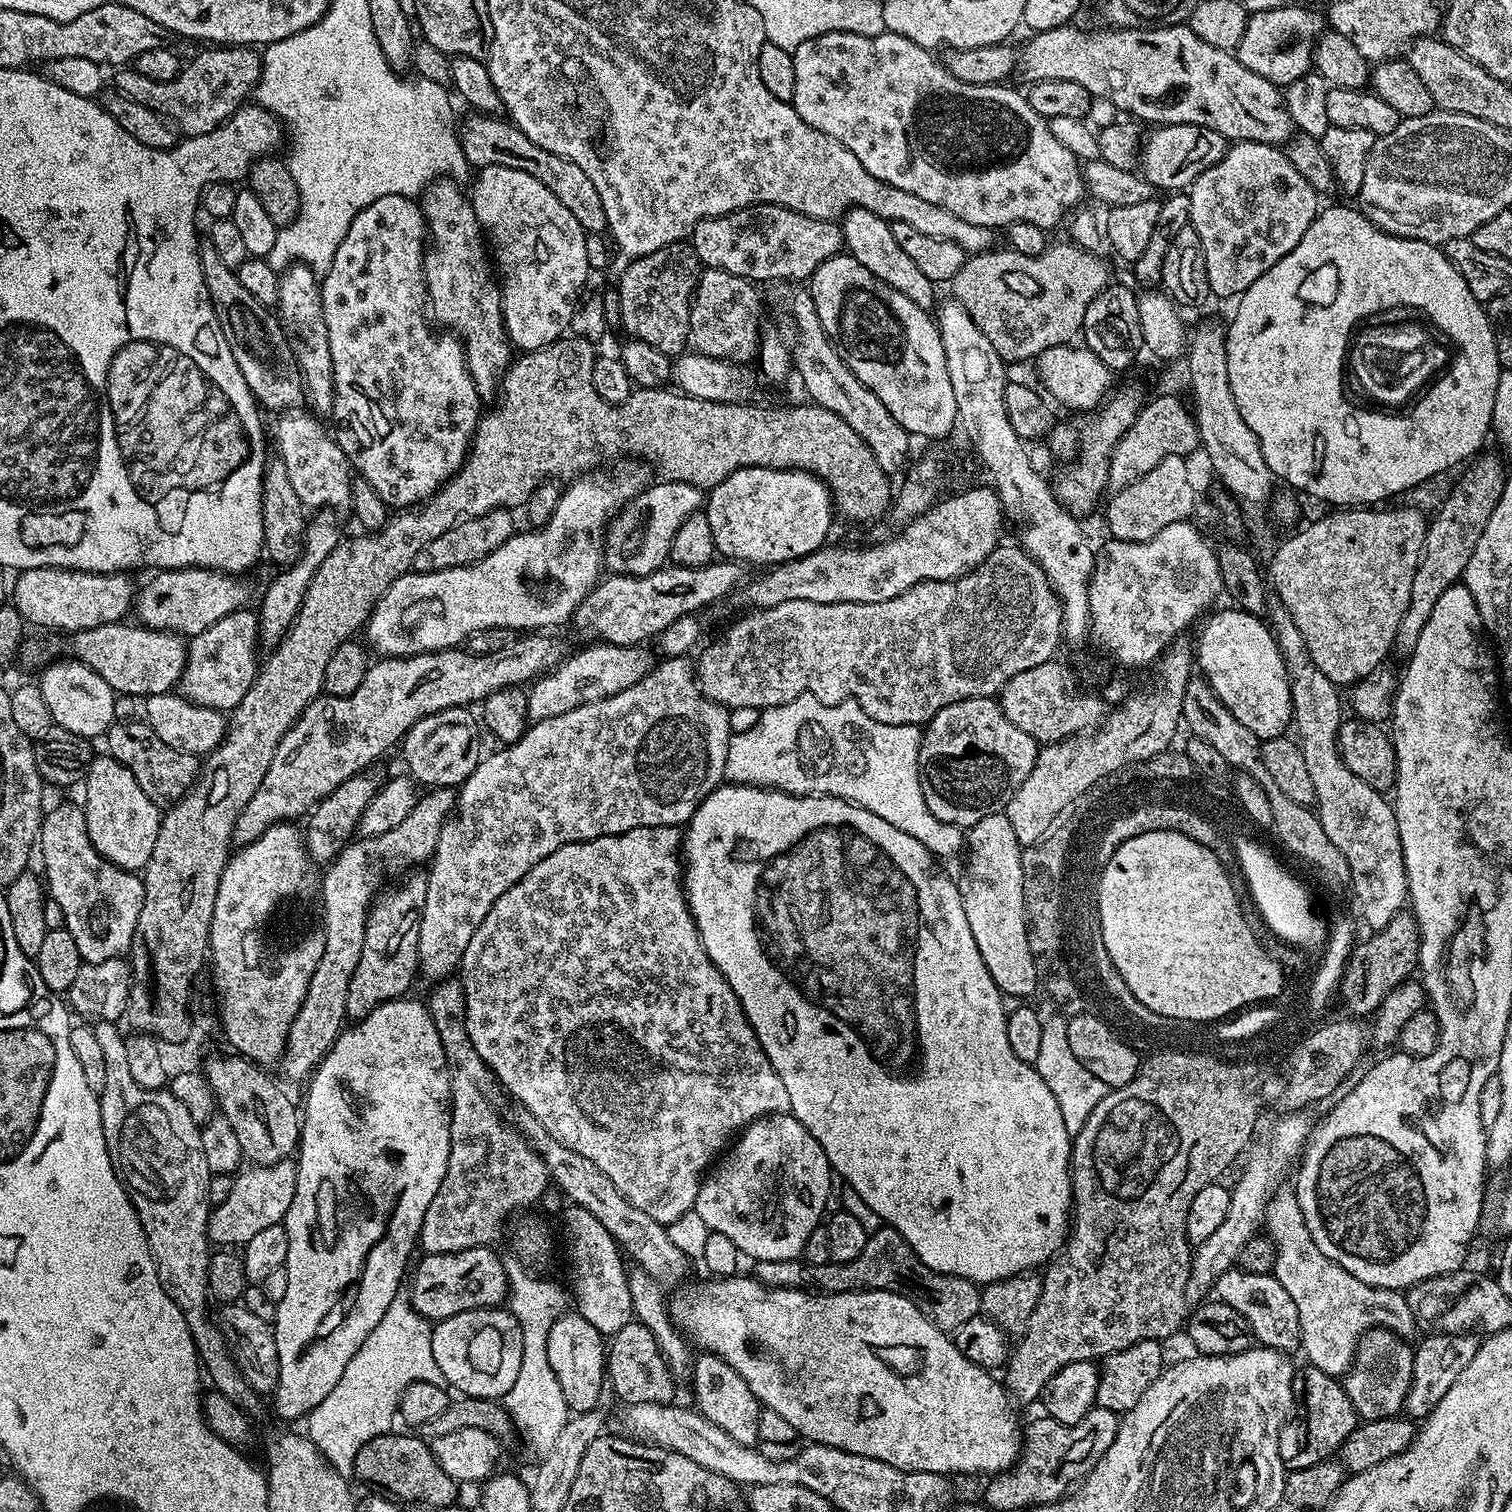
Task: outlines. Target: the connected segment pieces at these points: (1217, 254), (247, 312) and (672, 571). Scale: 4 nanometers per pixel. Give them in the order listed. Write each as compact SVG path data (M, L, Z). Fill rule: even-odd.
M1252 140L1233 143L1222 159L1209 170L1203 171L1189 185L1189 225L1202 243L1206 274L1213 297L1236 298L1270 268L1298 246L1314 217L1321 211L1321 197L1302 177L1285 151L1277 145L1254 143Z
M201 239L200 261L210 302L218 314L218 322L226 334L234 362L238 362L238 370L242 370L242 378L246 378L246 386L250 386L257 405L264 410L269 408L275 414L299 409L306 400L304 377L300 374L296 355L292 353L292 345L286 338L284 327L280 325L279 315L243 289L234 269L226 266L218 250L214 250L212 240Z
M717 558L705 568L672 564L645 576L608 574L588 591L586 598L582 598L576 607L574 625L592 642L627 648L640 646L651 636L652 639L659 637L666 626L674 626L678 618L699 613L699 608L708 608L722 596L735 593L745 579L743 570L735 560Z

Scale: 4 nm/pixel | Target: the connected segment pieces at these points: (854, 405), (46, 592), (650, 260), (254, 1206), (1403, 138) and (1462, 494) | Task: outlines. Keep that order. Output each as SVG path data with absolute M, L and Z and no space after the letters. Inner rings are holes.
M792 282L777 283L775 288L781 306L796 323L796 332L800 335L800 345L793 347L790 355L795 375L796 372L800 375L800 380L808 391L807 399L838 414L838 418L842 418L846 426L852 427L854 434L858 434L858 438L862 438L862 442L870 446L870 454L874 454L878 466L882 466L884 472L895 474L902 471L908 460L908 447L914 443L913 437L894 419L894 414L890 414L890 410L882 406L878 394L858 382L854 370L850 370L850 366L842 362L835 344L826 334L826 330L822 330L822 318L818 318L811 291Z
M25 568L19 573L16 585L12 588L10 602L22 614L29 625L37 624L40 628L57 628L63 634L90 630L103 624L119 624L129 615L134 604L134 584L131 575L118 572L83 572L77 568Z
M688 242L671 244L631 261L618 285L620 320L628 331L627 335L634 340L650 342L654 350L662 350L662 354L669 358L681 355L689 347L692 296L701 271L698 254Z
M291 1159L277 1164L262 1164L241 1171L232 1181L226 1202L215 1205L208 1213L208 1239L216 1246L243 1246L266 1226L283 1221L290 1202L294 1202L294 1186L298 1182L296 1165Z
M1433 110L1424 117L1401 119L1400 125L1390 130L1390 134L1377 136L1370 150L1370 158L1366 158L1366 175L1362 178L1358 211L1371 224L1391 236L1421 240L1437 246L1454 238L1471 237L1472 232L1482 226L1482 222L1490 222L1494 214L1509 211L1505 204L1492 204L1492 198L1486 198L1480 190L1470 188L1470 184L1462 180L1462 136L1468 136L1468 128L1462 128L1462 122L1468 122L1468 116Z
M1477 455L1463 469L1465 472L1461 474L1460 481L1435 509L1436 517L1428 520L1424 552L1420 556L1418 570L1414 570L1414 586L1410 589L1410 606L1408 612L1402 614L1402 622L1398 622L1394 648L1397 653L1401 652L1401 657L1411 656L1414 646L1418 646L1418 634L1422 634L1422 626L1426 626L1430 610L1434 610L1443 592L1450 590L1450 586L1463 577L1470 557L1474 555L1474 546L1478 546L1478 538L1482 538L1482 530L1486 530L1486 522L1490 522L1490 514L1494 514L1494 506L1498 506L1498 498L1502 498L1505 461L1499 455L1484 455Z

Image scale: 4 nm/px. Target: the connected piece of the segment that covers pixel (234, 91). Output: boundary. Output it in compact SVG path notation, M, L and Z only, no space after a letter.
M208 46L205 49L189 64L187 61L170 82L154 82L154 78L138 74L135 67L121 67L117 71L120 73L116 76L115 91L146 106L146 110L154 110L181 137L210 134L210 130L224 123L255 93L260 80L262 56L252 46Z

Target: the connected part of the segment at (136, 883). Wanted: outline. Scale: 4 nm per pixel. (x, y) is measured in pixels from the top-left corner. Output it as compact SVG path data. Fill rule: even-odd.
M60 804L40 821L38 860L44 863L43 879L51 900L62 908L64 927L74 934L84 963L97 964L123 957L131 949L138 914L142 914L144 881L137 873L114 866L90 842L84 809Z

